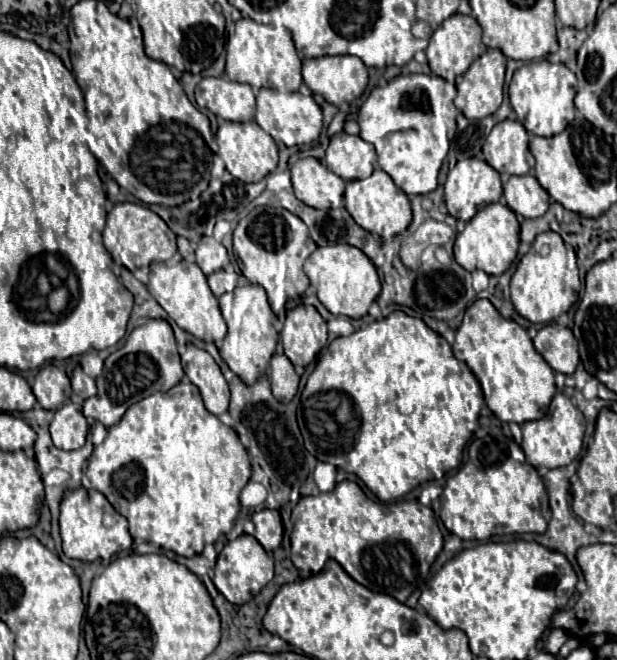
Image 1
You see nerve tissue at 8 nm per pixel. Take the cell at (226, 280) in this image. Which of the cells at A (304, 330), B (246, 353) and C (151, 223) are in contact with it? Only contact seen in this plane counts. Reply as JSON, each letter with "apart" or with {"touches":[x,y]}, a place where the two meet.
{"A":"apart","B":{"touches":[230,291]},"C":"apart"}

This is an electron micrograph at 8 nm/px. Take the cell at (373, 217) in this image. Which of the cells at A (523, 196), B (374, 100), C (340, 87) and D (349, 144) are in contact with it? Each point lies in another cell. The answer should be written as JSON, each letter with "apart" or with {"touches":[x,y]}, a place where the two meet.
{"A":"apart","B":{"touches":[392,180]},"C":"apart","D":{"touches":[364,177]}}

